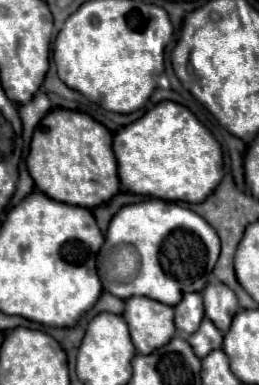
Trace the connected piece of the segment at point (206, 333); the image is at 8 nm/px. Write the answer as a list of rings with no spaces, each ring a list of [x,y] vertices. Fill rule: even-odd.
[[[204,317],[200,323],[200,329],[190,335],[188,343],[192,345],[196,357],[202,359],[202,357],[206,357],[206,353],[222,347],[222,331],[210,319]]]

